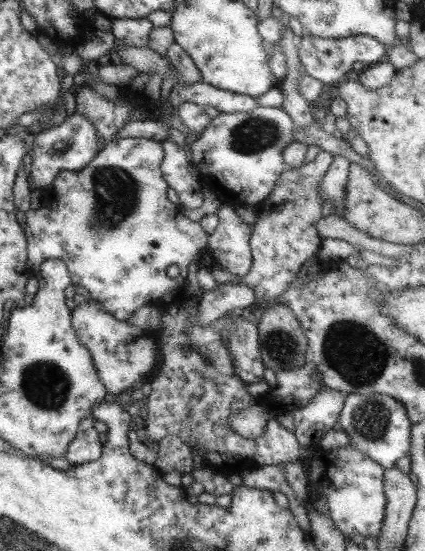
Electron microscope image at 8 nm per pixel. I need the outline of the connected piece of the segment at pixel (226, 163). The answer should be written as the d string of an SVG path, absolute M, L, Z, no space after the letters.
M259 106L247 112L221 113L210 119L207 128L200 135L190 139L190 159L201 174L197 185L216 192L219 200L230 207L243 204L255 206L263 202L275 188L279 176L289 169L284 161L283 151L293 142L293 128L296 126L292 118L278 107Z

